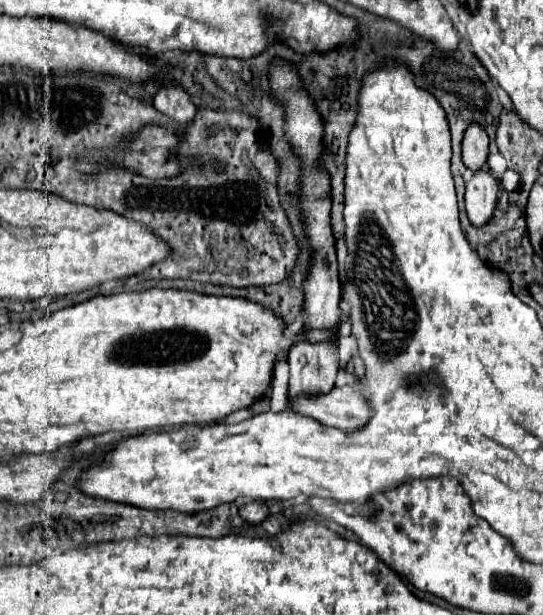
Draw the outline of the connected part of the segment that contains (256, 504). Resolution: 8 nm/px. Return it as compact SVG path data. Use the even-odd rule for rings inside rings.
M249 501L239 507L239 513L249 523L261 523L269 515L269 507L265 505L265 501Z

